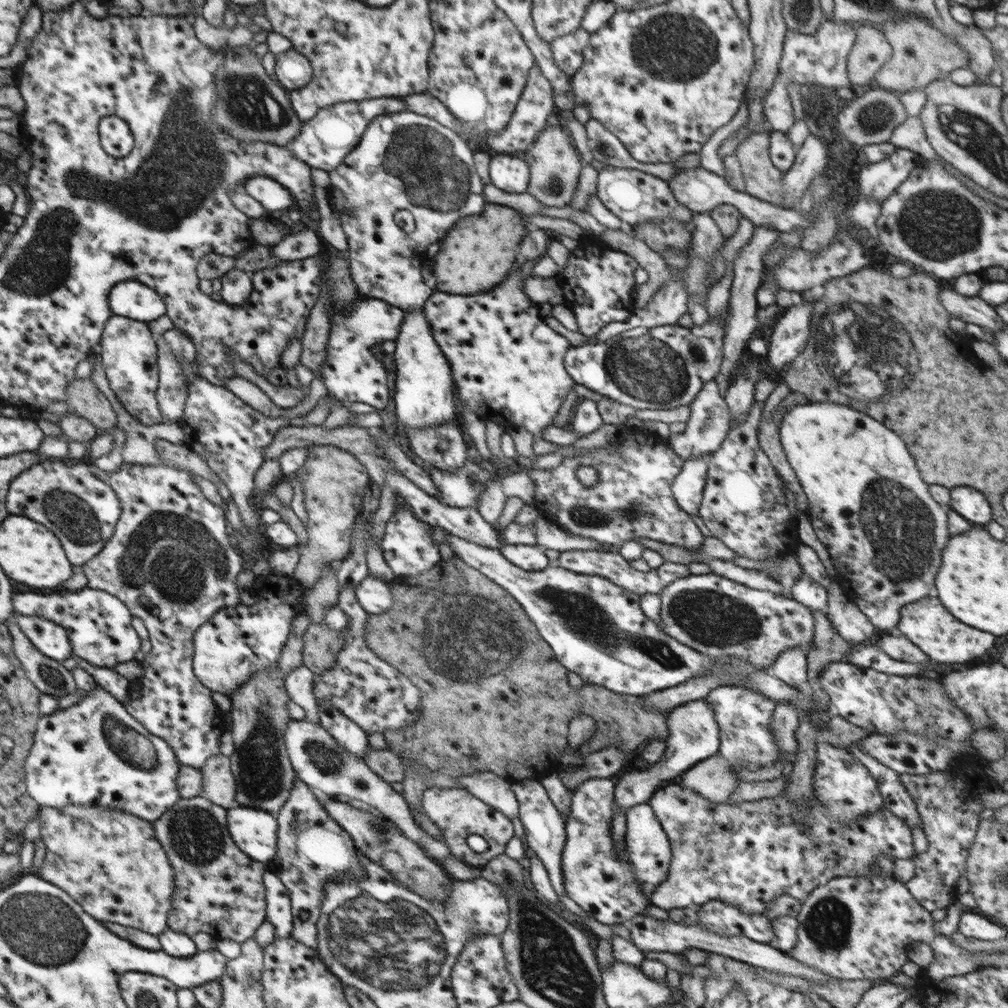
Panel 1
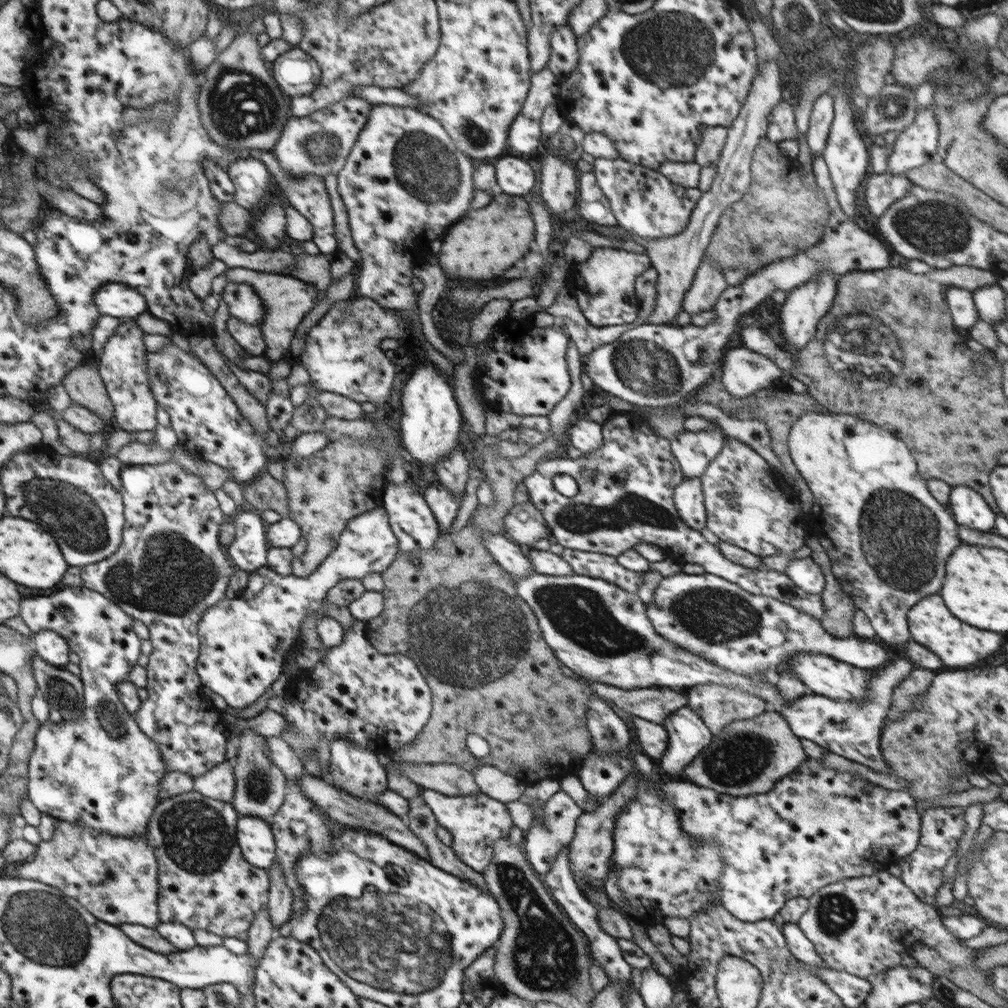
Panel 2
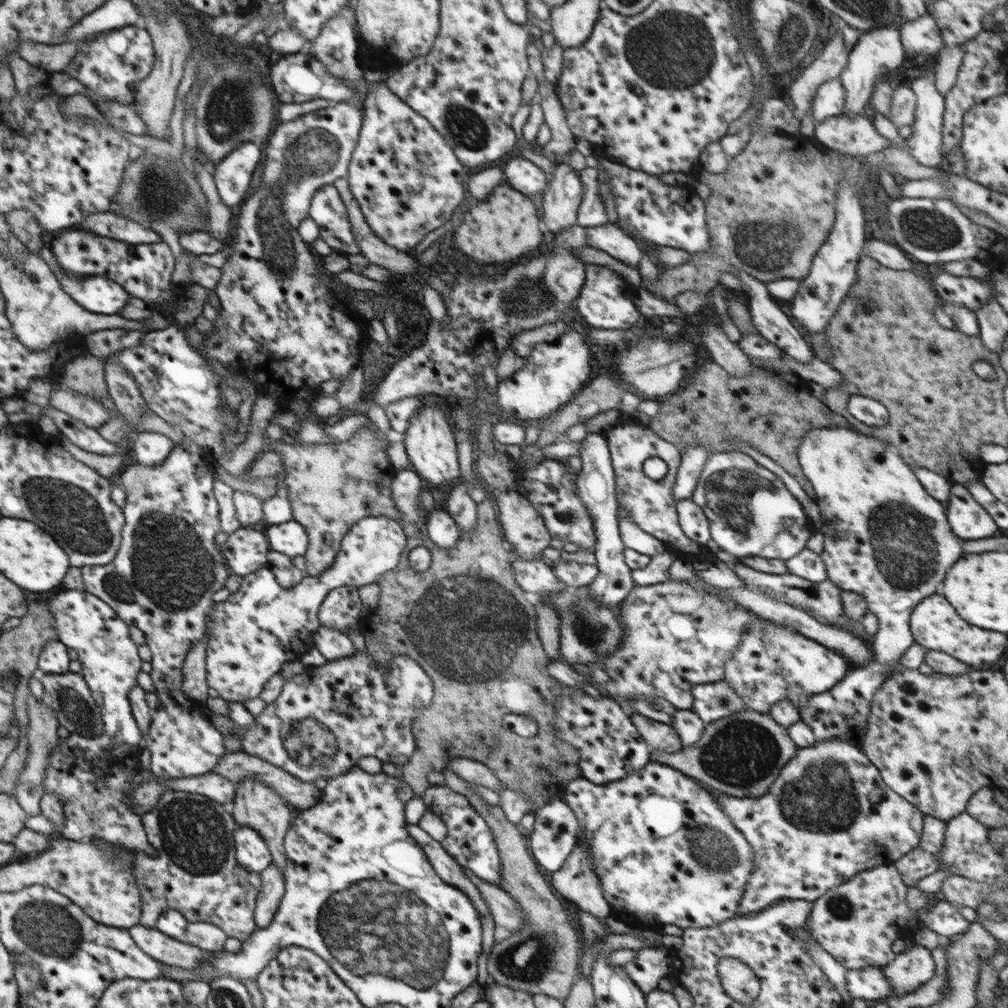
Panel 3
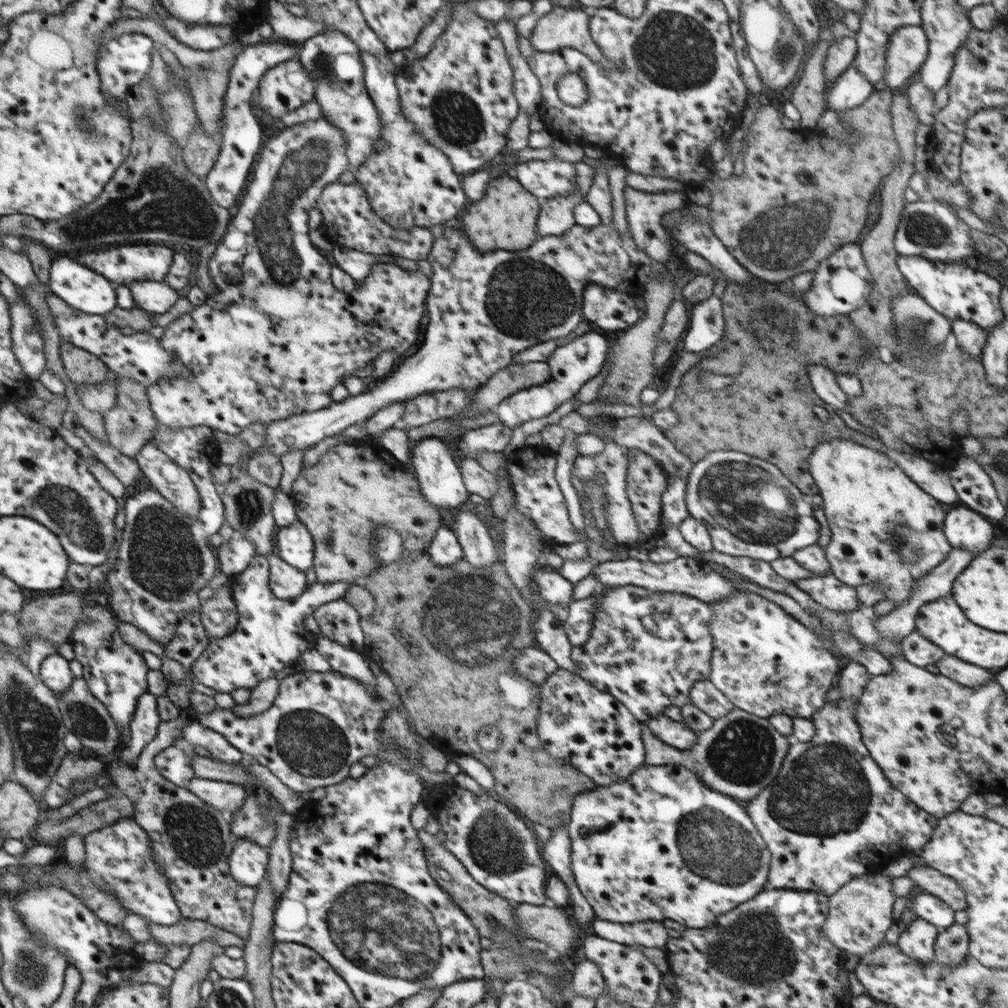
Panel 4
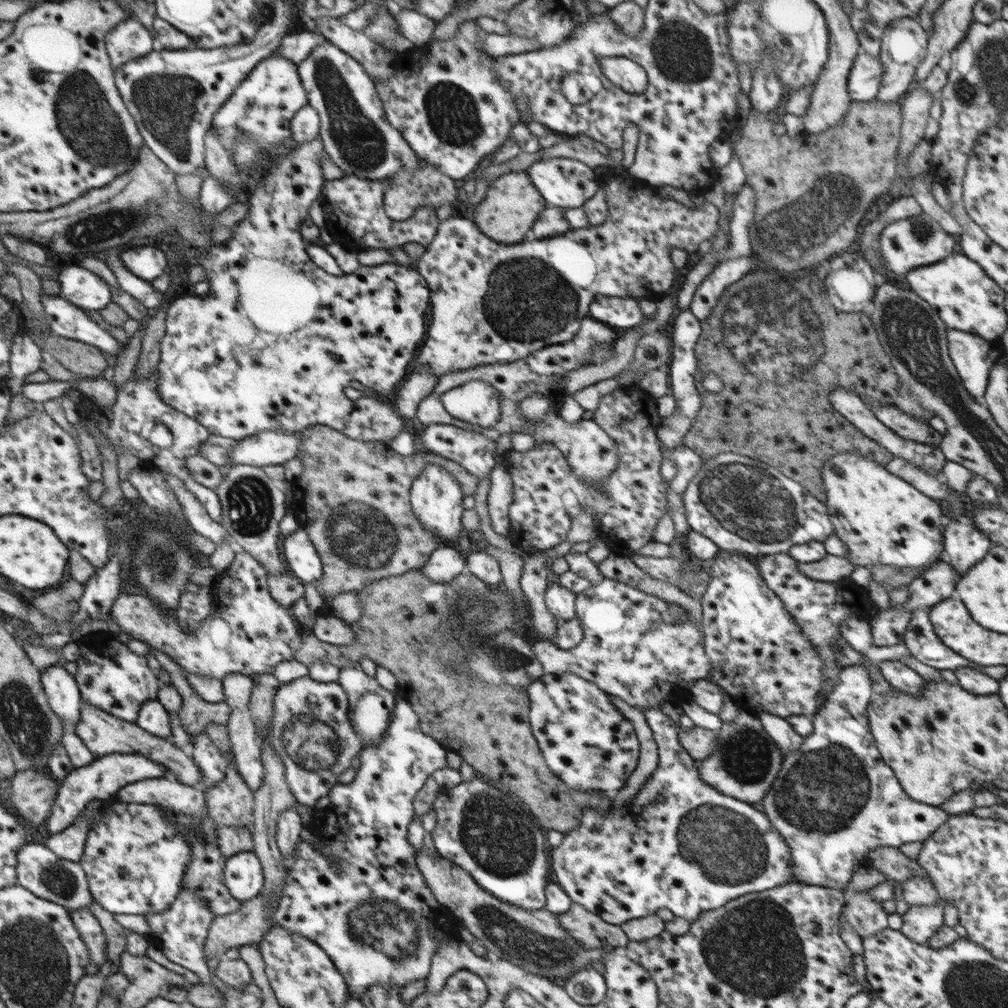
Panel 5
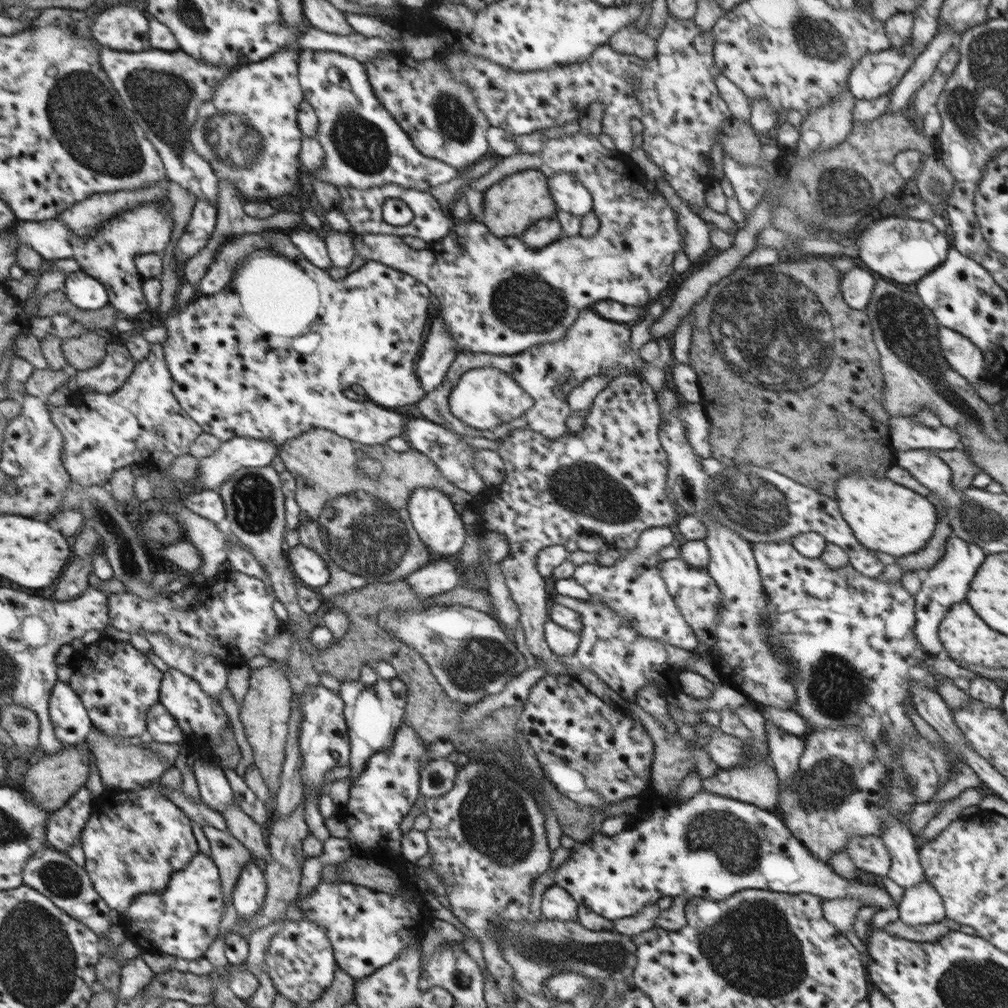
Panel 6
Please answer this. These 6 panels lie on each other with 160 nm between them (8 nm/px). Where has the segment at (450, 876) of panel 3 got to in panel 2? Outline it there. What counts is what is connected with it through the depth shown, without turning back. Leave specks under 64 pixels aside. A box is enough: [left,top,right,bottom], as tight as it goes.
[297,773,431,860]

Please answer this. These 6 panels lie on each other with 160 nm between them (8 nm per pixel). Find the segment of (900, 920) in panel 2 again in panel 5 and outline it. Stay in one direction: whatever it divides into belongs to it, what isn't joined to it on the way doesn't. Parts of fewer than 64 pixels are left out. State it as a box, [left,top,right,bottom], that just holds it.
[840,891,888,936]

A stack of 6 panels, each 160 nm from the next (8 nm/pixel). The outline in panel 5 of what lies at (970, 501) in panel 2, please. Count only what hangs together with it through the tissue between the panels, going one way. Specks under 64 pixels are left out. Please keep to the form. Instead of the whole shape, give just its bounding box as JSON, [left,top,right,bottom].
[945,515,994,578]

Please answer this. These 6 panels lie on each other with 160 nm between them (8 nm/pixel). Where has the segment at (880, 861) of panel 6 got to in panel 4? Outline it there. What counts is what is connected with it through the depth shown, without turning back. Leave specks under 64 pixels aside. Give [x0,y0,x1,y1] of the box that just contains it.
[905,867,967,910]

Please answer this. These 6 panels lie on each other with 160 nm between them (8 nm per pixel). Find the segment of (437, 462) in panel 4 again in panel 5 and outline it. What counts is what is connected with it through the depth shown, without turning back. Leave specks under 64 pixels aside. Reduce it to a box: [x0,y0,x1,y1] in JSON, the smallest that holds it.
[409,462,465,542]

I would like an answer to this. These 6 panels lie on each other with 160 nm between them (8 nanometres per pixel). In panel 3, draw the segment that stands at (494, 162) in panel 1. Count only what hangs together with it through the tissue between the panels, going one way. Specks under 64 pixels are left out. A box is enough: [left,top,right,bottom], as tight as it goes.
[504,158,549,197]

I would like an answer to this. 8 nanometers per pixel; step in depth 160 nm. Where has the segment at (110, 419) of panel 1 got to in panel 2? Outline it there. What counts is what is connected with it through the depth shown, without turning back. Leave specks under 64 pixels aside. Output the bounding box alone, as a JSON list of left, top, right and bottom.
[63,362,113,420]

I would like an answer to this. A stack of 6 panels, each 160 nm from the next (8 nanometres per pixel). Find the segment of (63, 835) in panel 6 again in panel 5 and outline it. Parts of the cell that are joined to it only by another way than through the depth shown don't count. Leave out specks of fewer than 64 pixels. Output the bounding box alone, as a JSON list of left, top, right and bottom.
[46,752,170,835]

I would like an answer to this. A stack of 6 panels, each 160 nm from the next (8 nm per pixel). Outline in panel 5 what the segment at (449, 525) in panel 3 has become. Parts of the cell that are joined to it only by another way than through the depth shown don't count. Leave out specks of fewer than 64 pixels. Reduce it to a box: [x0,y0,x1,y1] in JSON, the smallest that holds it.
[422,541,465,582]

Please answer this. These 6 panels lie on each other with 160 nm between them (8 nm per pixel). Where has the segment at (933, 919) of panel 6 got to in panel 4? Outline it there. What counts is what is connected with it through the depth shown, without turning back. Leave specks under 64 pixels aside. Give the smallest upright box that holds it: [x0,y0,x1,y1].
[897,917,937,964]

